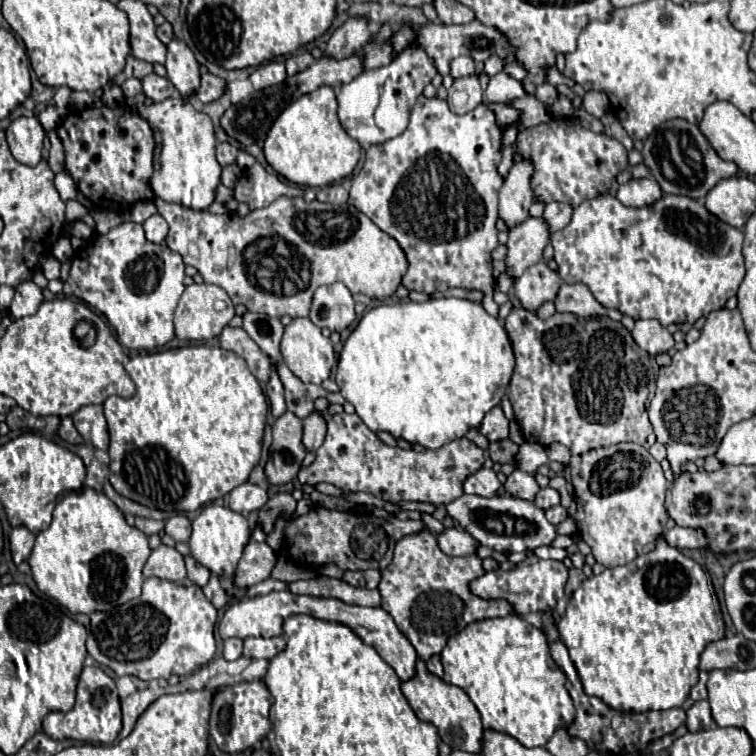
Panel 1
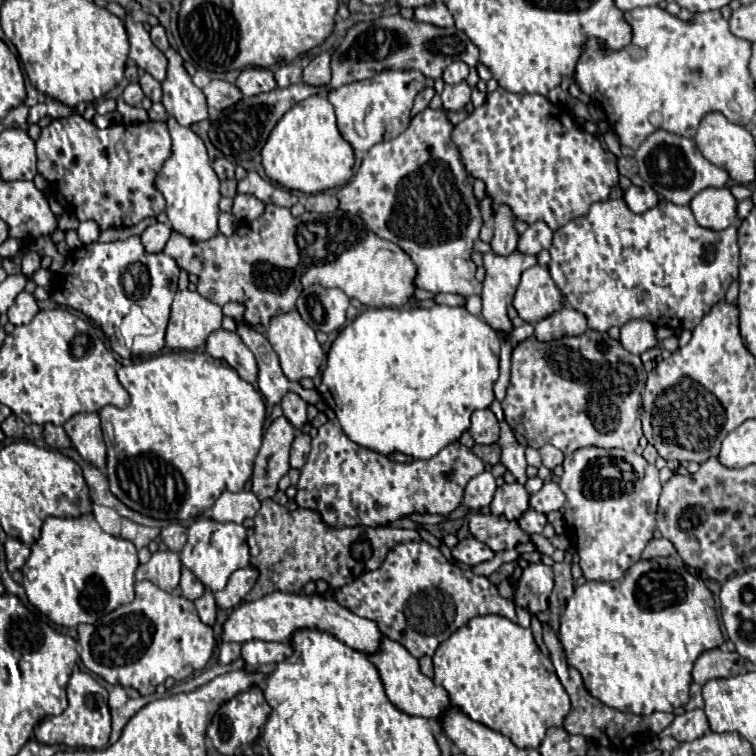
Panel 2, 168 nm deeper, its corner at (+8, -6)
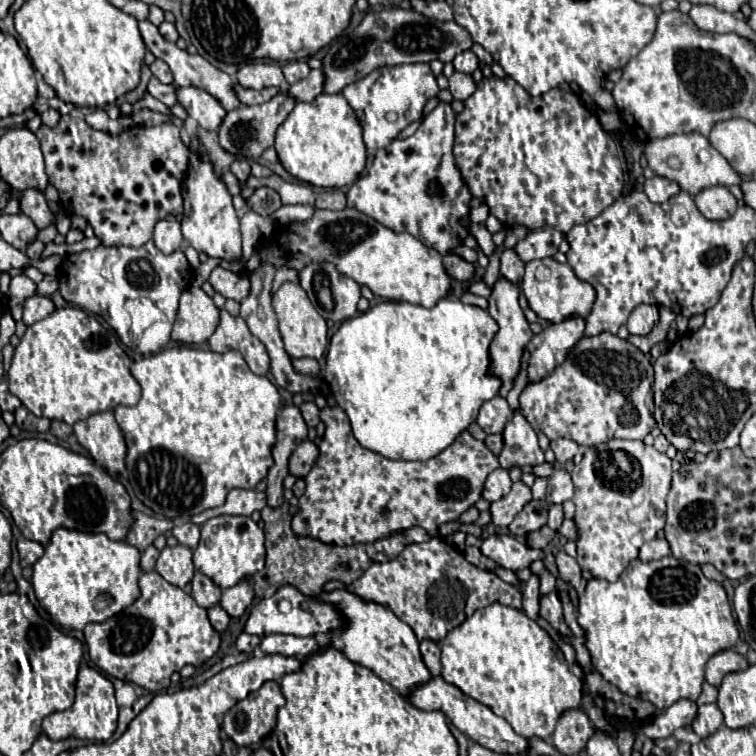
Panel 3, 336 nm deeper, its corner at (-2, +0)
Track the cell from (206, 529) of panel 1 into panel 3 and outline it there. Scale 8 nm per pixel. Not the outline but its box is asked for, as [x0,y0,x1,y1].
[194,516,264,588]

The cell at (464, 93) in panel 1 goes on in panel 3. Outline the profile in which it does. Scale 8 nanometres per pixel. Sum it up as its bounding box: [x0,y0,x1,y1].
[448,72,476,100]

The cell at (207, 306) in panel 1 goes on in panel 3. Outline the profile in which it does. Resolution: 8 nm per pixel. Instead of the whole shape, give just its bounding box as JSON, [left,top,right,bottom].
[172,286,218,344]

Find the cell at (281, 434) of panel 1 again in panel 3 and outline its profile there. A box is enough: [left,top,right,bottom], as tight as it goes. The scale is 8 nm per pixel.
[266,406,306,508]

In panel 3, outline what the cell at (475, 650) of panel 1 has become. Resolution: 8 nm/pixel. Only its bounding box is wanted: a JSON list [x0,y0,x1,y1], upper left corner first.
[440,604,582,740]

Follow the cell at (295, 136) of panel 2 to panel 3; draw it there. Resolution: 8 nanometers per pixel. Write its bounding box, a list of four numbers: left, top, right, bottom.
[274,94,366,188]

